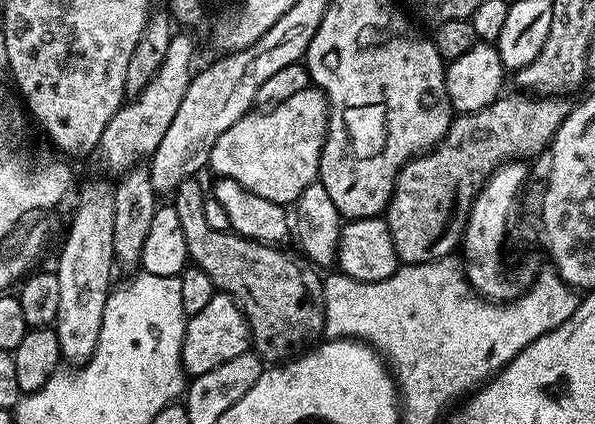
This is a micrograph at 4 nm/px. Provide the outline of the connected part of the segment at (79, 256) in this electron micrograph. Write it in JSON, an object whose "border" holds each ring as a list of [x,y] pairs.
{"border":[[[92,180],[81,190],[76,213],[68,224],[60,257],[54,265],[59,287],[58,314],[54,327],[63,363],[68,366],[82,366],[94,354],[108,293],[114,284],[112,268],[116,264],[116,255],[112,190],[113,185],[104,180]]]}

